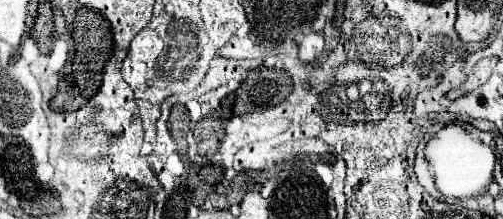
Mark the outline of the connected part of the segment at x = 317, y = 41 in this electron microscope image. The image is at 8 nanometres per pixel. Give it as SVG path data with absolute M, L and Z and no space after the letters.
M310 29L300 41L300 59L314 61L322 53L322 47L324 47L324 35Z

